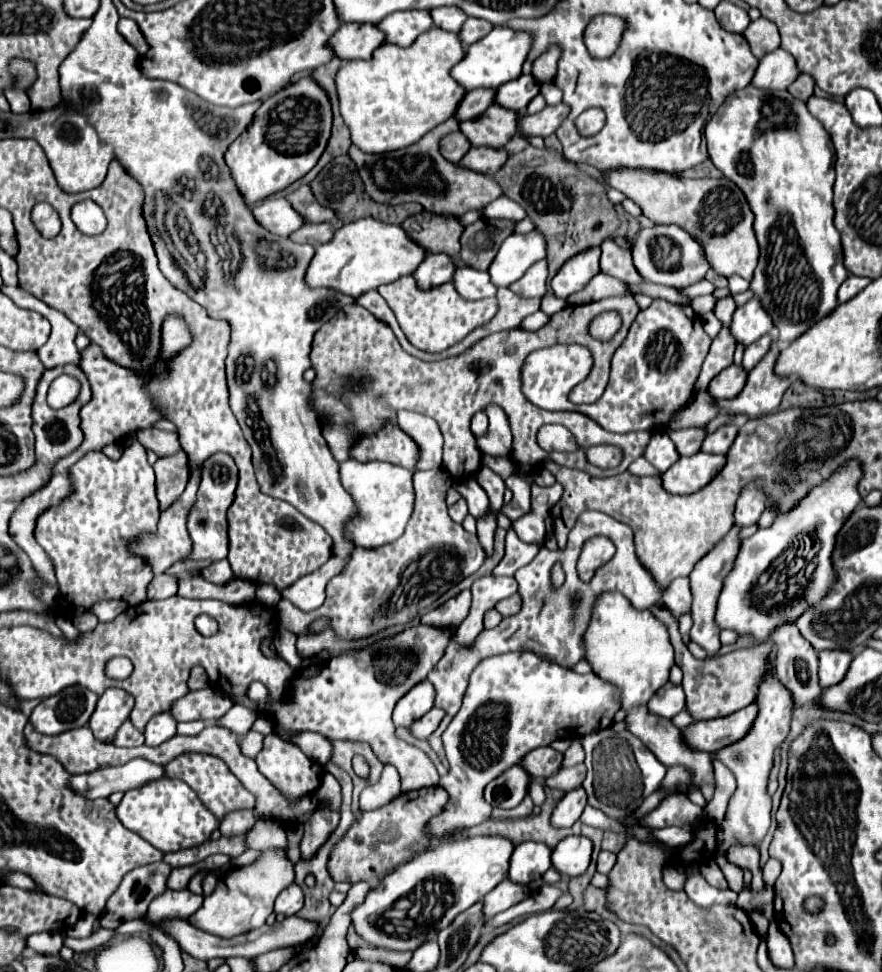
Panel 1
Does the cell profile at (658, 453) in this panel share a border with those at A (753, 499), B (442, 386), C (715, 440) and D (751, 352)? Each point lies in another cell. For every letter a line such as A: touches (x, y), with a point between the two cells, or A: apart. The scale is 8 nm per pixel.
A: apart
B: touches (647, 443)
C: apart
D: apart

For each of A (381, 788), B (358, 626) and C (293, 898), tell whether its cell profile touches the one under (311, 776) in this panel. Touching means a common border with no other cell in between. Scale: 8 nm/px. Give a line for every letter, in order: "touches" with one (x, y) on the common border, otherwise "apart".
A: apart
B: apart
C: apart

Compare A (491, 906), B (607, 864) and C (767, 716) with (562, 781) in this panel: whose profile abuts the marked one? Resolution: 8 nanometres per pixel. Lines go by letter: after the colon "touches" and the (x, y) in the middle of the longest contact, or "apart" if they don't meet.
A: apart
B: apart
C: apart

